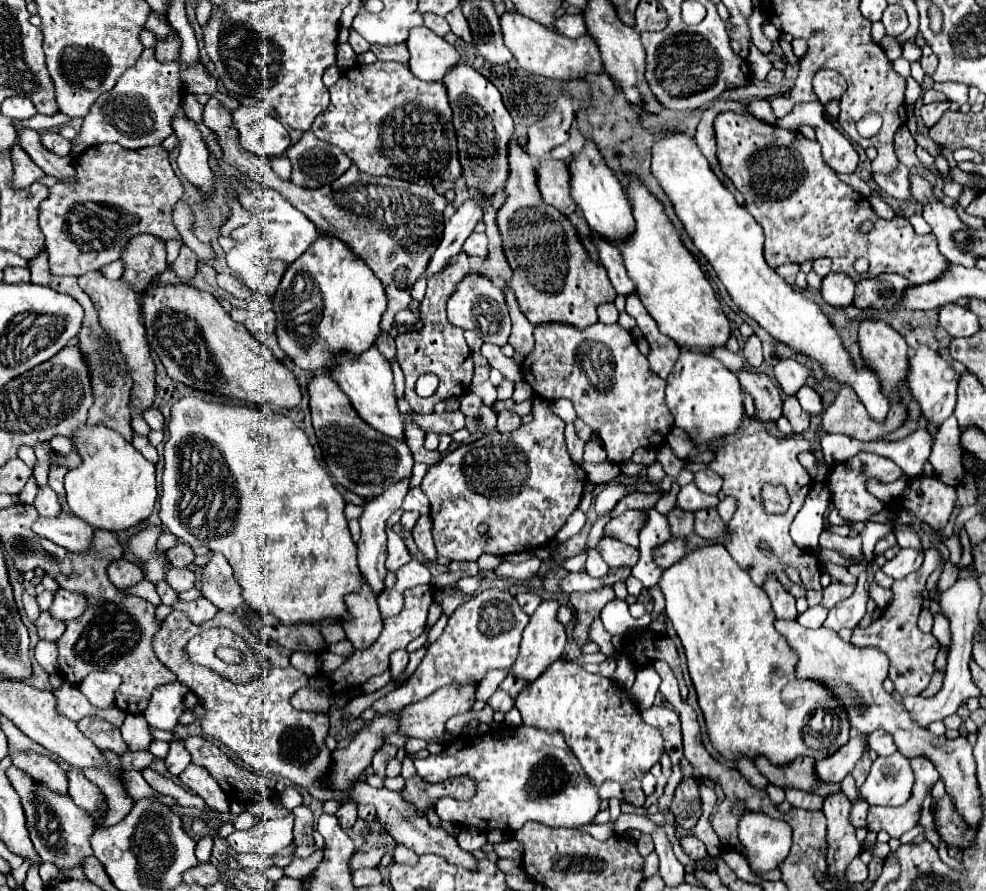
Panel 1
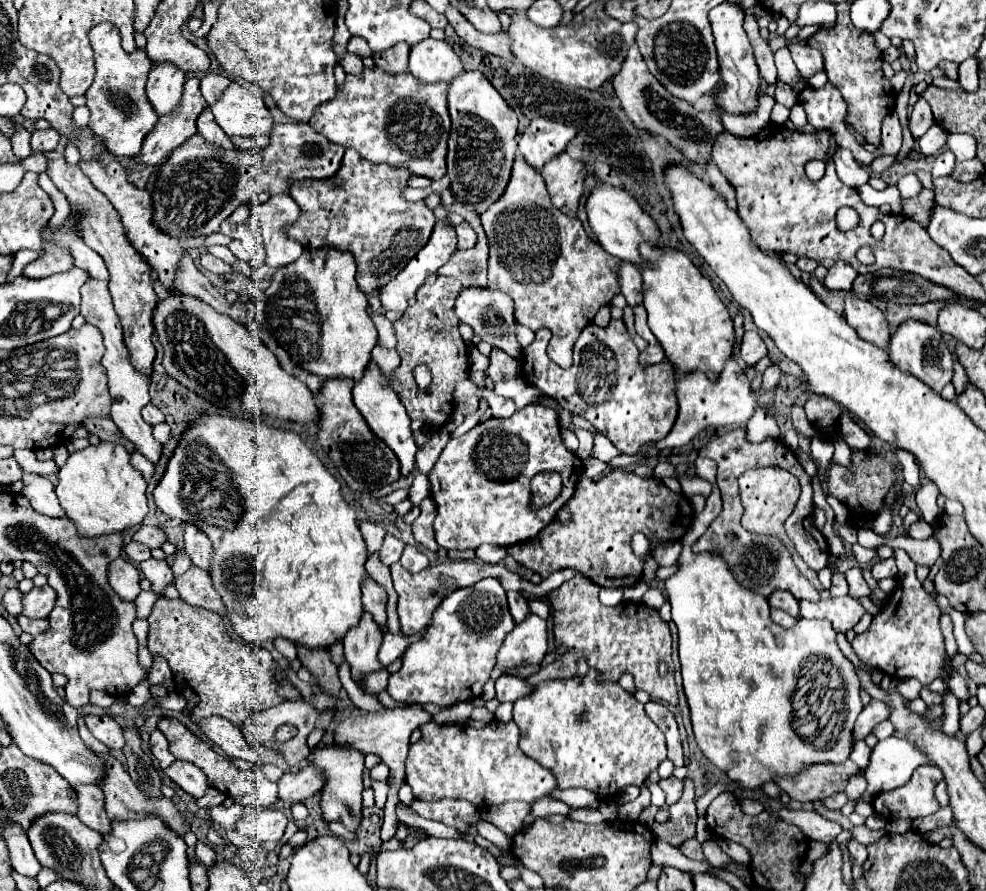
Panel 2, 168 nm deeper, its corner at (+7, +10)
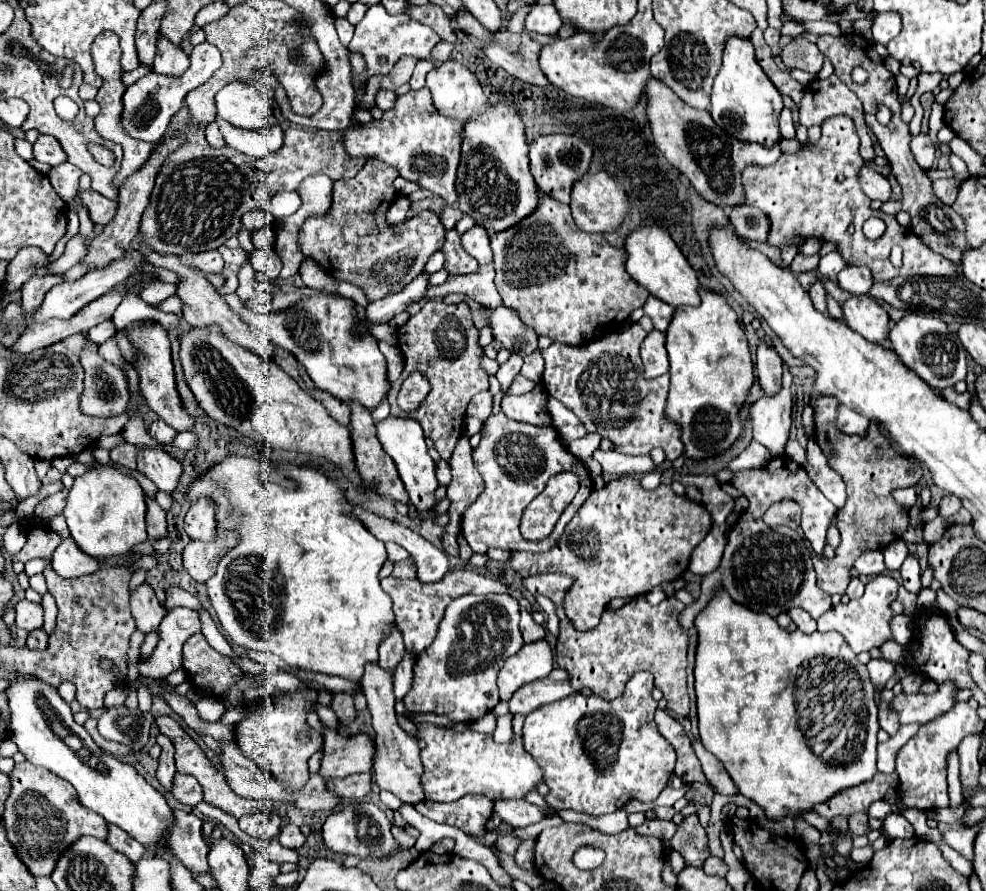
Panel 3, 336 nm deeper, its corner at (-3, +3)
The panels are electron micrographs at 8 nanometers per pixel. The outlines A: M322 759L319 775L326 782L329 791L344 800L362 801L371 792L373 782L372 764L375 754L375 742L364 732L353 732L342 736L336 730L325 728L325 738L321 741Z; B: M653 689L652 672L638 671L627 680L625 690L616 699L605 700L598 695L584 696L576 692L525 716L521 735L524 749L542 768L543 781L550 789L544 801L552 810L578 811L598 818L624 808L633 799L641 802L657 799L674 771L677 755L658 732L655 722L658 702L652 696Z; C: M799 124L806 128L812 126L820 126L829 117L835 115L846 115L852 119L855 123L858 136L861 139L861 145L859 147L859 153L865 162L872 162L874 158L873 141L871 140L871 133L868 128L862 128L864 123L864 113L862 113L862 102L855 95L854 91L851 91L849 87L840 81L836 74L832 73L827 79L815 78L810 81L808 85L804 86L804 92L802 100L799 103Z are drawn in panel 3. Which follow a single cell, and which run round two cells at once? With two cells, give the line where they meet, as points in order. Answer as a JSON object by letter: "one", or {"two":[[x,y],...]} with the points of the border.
{"A":{"two":[[371,773],[365,771],[326,782]]},"B":"one","C":"one"}

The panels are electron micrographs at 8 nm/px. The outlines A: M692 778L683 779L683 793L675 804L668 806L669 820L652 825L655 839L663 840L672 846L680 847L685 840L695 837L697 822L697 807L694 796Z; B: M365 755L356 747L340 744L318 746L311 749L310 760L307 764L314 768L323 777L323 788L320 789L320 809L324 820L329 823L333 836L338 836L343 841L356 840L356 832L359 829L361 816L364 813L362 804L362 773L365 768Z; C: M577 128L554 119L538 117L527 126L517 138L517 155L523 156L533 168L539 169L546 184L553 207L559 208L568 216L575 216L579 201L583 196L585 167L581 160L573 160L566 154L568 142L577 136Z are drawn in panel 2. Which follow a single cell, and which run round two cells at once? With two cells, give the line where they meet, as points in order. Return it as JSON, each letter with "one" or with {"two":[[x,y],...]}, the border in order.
{"A":"one","B":{"two":[[329,823],[332,820],[338,820],[349,831],[355,833]]},"C":{"two":[[564,151],[551,159],[538,168]]}}

